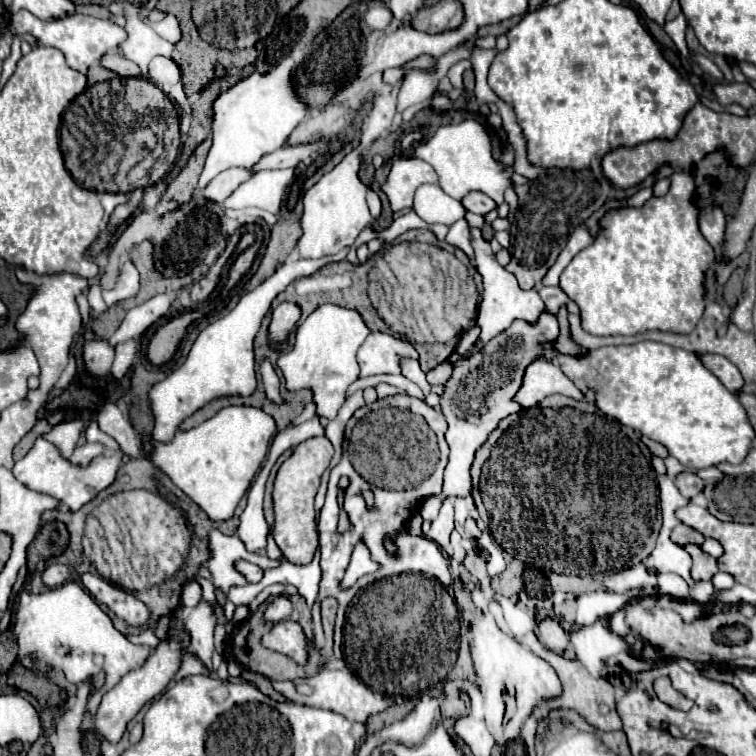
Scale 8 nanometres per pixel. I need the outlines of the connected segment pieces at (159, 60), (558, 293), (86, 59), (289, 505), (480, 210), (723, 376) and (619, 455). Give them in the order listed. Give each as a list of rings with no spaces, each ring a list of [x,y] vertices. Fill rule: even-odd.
[[[157,56],[151,60],[149,64],[149,80],[153,84],[159,86],[167,86],[167,84],[177,84],[181,82],[181,66],[173,60],[173,58],[165,58],[165,56]]]
[[[541,286],[537,292],[539,292],[539,296],[543,298],[547,310],[553,312],[553,314],[555,314],[563,304],[569,302],[567,294],[565,294],[561,288],[555,288],[555,286]]]
[[[29,10],[15,12],[9,20],[9,30],[17,36],[23,36],[29,32],[37,38],[37,42],[41,46],[53,46],[53,48],[61,50],[65,54],[67,64],[81,74],[87,74],[87,70],[93,62],[101,60],[101,56],[107,54],[109,50],[117,50],[123,44],[123,40],[127,38],[125,28],[117,26],[111,20],[101,20],[101,18],[93,18],[93,16],[85,16],[85,14],[73,14],[67,18],[45,22],[45,20],[39,20],[37,16],[33,16]]]
[[[317,436],[301,442],[293,454],[281,464],[275,484],[273,484],[273,506],[275,506],[275,524],[273,536],[283,552],[283,558],[295,562],[299,566],[311,562],[319,546],[313,496],[319,488],[319,480],[323,470],[329,466],[333,458],[333,446],[327,436]]]
[[[471,192],[471,194],[467,194],[467,196],[461,200],[461,204],[463,204],[465,210],[475,212],[475,214],[481,214],[481,216],[485,216],[489,210],[493,210],[493,208],[497,206],[497,204],[495,204],[489,196],[485,196],[483,192]]]
[[[699,354],[699,358],[703,360],[703,364],[721,380],[721,384],[731,392],[731,394],[739,394],[743,388],[743,376],[737,370],[737,366],[733,366],[725,356],[719,354]]]
[[[567,398],[567,406],[563,408],[535,406],[511,414],[499,423],[487,441],[476,451],[471,466],[472,490],[481,492],[483,504],[489,514],[489,530],[493,538],[507,554],[543,572],[597,576],[603,572],[623,570],[643,562],[655,546],[653,524],[657,518],[659,502],[655,470],[651,464],[623,466],[623,462],[651,462],[651,452],[632,428],[603,414],[599,414],[597,418],[597,414],[589,412],[599,412],[599,408],[589,402],[575,404],[573,398]],[[625,518],[629,522],[629,528],[625,528],[623,524]]]

